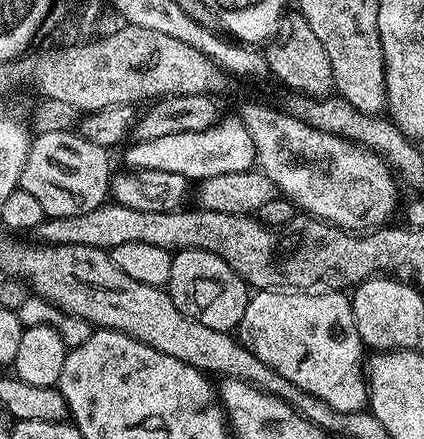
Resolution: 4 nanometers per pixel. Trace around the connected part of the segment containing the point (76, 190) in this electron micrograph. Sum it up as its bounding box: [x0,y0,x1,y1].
[19,131,113,218]

